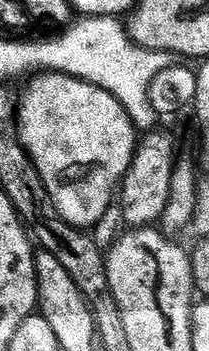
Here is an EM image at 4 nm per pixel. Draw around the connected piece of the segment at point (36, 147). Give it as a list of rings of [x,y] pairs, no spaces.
[[[43,71],[25,82],[26,90],[18,101],[17,140],[29,164],[38,172],[50,201],[59,218],[77,230],[86,231],[104,215],[116,193],[116,186],[126,174],[131,153],[135,150],[138,135],[130,114],[106,89],[69,77],[66,73]]]

